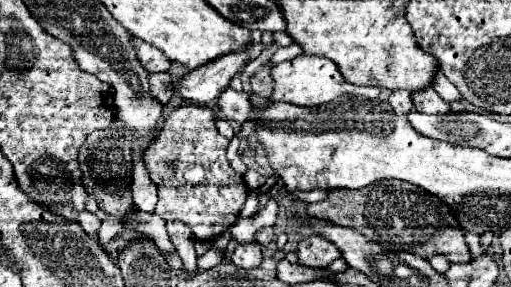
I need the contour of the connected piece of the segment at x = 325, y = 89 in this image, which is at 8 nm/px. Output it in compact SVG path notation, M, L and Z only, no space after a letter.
M299 54L293 60L285 60L277 66L273 66L271 78L273 78L273 92L271 92L269 100L271 102L289 102L289 104L297 104L297 106L321 106L321 104L335 100L341 94L365 96L371 100L379 98L379 94L381 94L381 88L353 86L353 84L345 82L341 72L337 70L337 64L331 62L329 58L321 58L321 56Z

